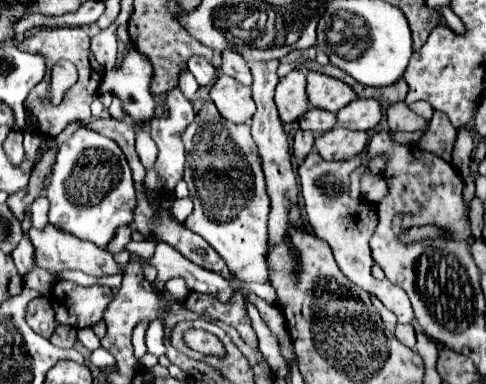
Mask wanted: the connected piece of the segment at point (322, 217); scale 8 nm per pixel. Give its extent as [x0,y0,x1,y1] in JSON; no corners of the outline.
[298,150,414,324]

